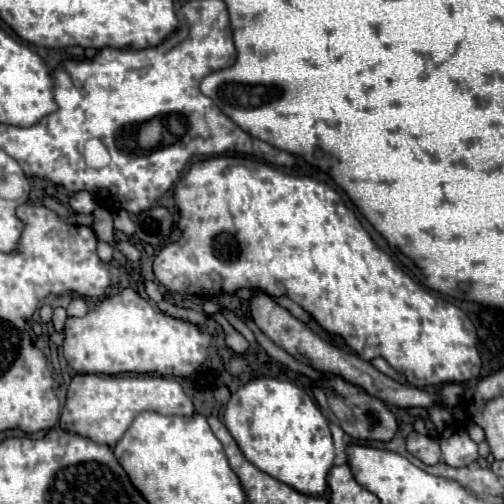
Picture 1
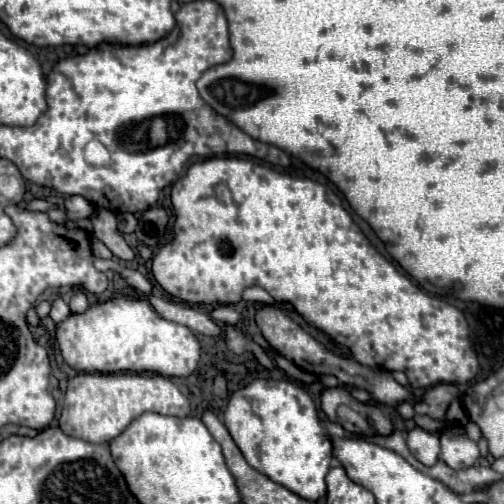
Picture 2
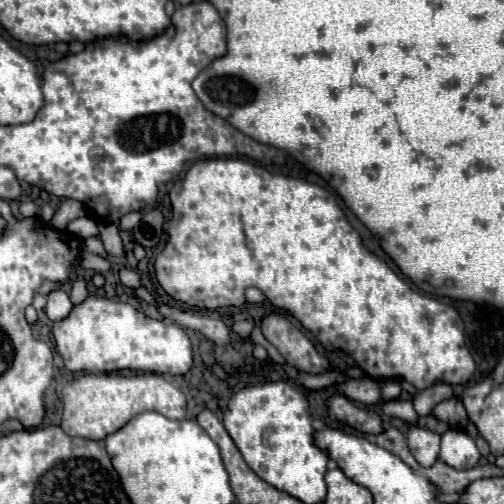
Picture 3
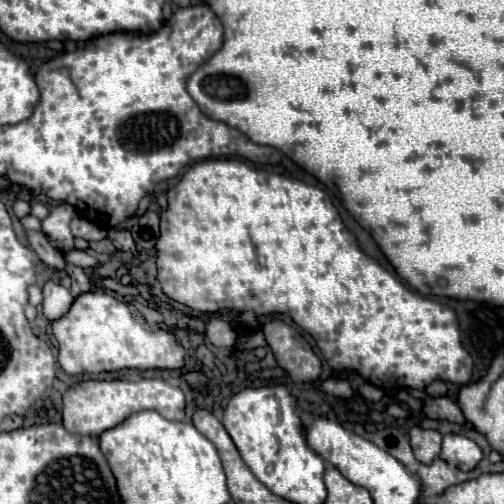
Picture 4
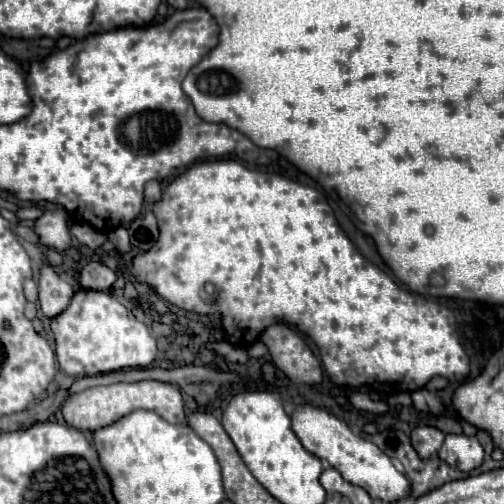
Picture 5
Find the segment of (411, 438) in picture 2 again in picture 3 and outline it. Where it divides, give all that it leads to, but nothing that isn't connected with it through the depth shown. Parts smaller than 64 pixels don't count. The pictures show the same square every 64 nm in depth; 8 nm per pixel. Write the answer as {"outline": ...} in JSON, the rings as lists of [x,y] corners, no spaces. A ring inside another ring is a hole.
{"outline":[[[412,426],[408,432],[408,446],[412,456],[422,464],[422,466],[432,466],[438,460],[440,452],[440,436],[432,430]]]}

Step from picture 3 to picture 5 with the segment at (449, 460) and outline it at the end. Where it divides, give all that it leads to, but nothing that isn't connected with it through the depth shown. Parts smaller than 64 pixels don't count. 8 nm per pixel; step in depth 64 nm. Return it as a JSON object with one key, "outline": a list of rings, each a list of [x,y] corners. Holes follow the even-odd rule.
{"outline":[[[448,434],[438,456],[450,464],[452,468],[458,468],[462,472],[470,472],[478,468],[484,460],[484,450],[476,436],[464,436],[464,434]]]}

